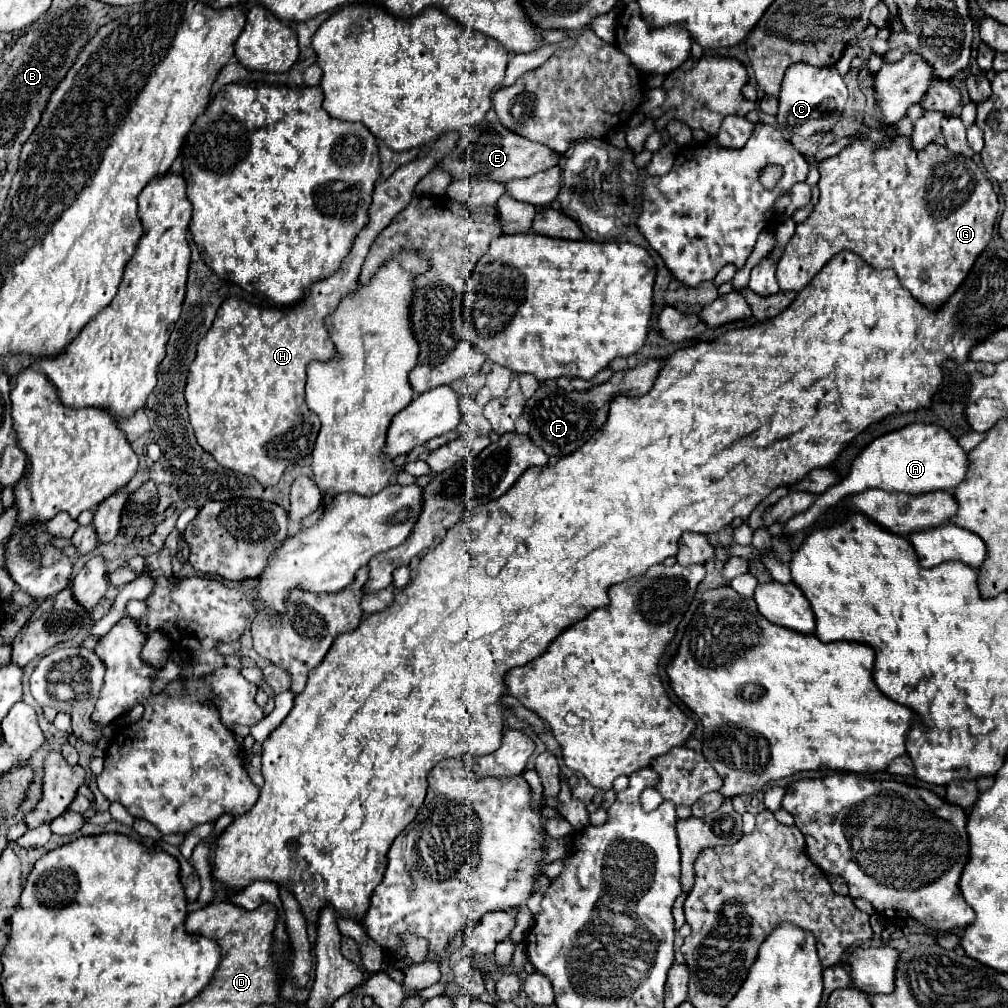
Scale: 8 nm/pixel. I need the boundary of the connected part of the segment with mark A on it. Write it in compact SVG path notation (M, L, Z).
M923 423L907 425L867 445L863 453L853 461L851 473L841 483L833 485L823 495L819 495L805 513L799 513L797 517L789 519L783 525L783 535L793 537L795 533L811 527L811 523L817 521L821 513L825 513L825 509L837 505L845 497L863 493L865 489L883 489L887 493L907 493L907 495L921 495L937 489L955 491L957 485L965 479L967 471L969 453L959 445L959 441L953 435L949 435L947 429Z

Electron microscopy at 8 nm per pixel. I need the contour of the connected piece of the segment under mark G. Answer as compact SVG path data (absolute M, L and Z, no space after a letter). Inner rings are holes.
M895 137L889 145L873 145L871 139L857 139L853 141L851 145L847 145L839 155L835 157L829 157L829 159L823 159L821 165L819 165L819 173L821 173L821 179L817 183L821 195L819 195L819 203L815 205L815 209L811 211L811 215L797 225L795 229L795 235L789 239L787 247L785 247L785 253L783 257L779 259L777 263L777 281L779 281L779 287L781 291L801 291L805 289L813 277L827 265L827 261L843 251L843 249L849 249L853 253L857 253L863 261L867 261L871 267L875 269L895 269L901 285L905 289L909 289L913 293L915 299L919 299L925 307L929 309L937 309L943 305L943 301L947 297L951 297L951 293L955 293L955 289L963 283L965 275L969 273L969 269L973 267L977 255L987 247L989 239L991 239L991 233L993 233L993 225L995 225L995 219L997 219L997 211L999 211L999 201L997 201L997 193L993 191L993 183L983 175L983 171L973 163L973 159L967 159L967 157L961 157L961 155L955 155L955 153L949 153L949 149L945 149L943 145L939 143L931 143L927 145L925 149L921 151L915 151L911 147L911 141L909 137Z

